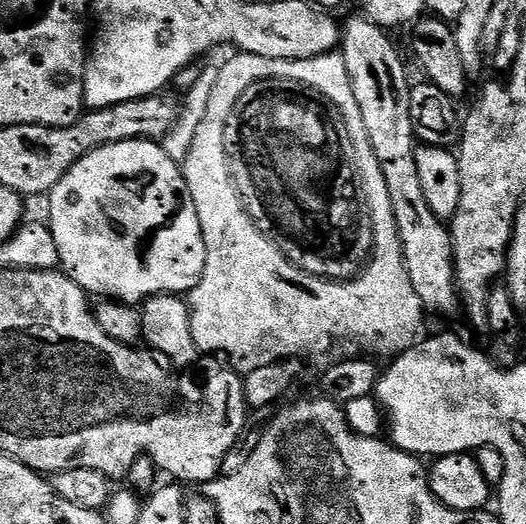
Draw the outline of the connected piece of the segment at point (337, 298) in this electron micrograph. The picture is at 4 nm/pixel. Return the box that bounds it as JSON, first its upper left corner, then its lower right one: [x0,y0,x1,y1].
[182,53,426,373]

